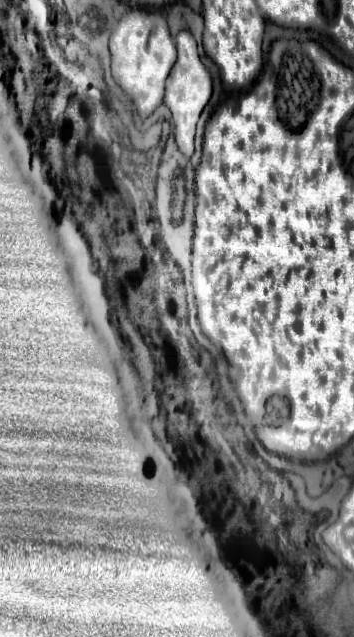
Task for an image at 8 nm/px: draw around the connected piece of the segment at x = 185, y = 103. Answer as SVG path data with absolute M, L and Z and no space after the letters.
M181 31L177 37L177 61L167 77L167 85L165 85L165 105L171 109L173 113L173 123L175 123L175 141L177 147L183 155L191 157L193 155L193 137L195 137L195 125L197 119L203 111L203 107L207 105L209 97L211 97L211 73L209 69L203 65L199 51L197 51L197 41L191 35L191 31Z

